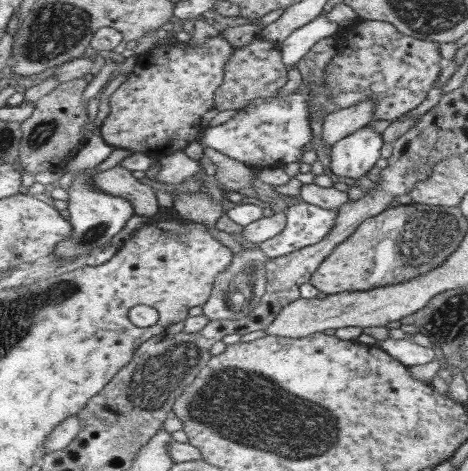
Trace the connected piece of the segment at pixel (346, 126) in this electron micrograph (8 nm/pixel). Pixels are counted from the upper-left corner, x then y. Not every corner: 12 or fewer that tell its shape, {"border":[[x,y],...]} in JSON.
{"border":[[376,99],[328,114],[322,139],[330,149],[377,120]]}

